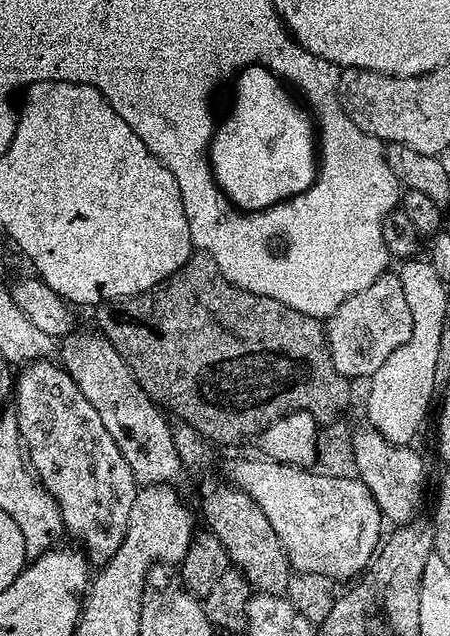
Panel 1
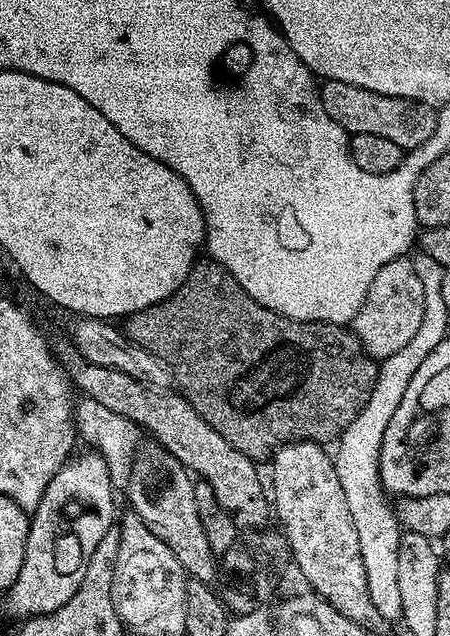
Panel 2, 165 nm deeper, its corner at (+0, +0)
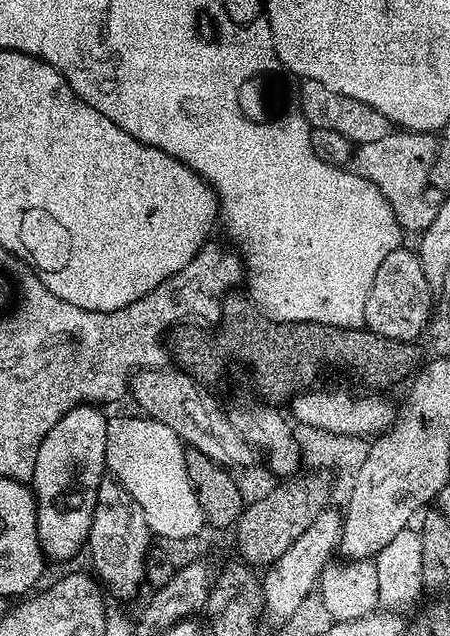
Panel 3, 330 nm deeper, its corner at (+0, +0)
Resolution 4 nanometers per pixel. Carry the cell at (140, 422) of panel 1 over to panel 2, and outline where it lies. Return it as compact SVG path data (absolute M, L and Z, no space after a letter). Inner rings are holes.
M160 454L155 460L148 456L145 460L135 461L131 476L126 485L131 511L138 513L140 521L150 530L150 534L158 534L170 550L174 550L174 558L184 567L185 573L193 580L200 580L203 584L212 584L215 581L216 568L218 572L218 556L213 552L210 542L206 538L206 530L202 530L202 522L198 522L198 506L194 502L194 480L187 468L182 466L170 455Z

